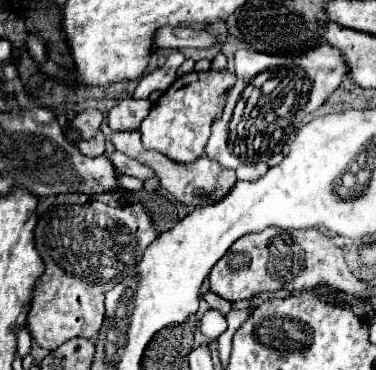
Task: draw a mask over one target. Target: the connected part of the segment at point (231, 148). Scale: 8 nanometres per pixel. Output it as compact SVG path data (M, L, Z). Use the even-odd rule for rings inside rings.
M319 45L303 55L271 55L271 53L259 53L249 49L239 49L235 53L235 85L225 93L225 107L219 119L211 125L211 137L205 145L205 155L215 157L215 161L223 167L237 169L241 165L253 165L261 161L269 161L269 157L285 143L285 137L279 139L279 135L273 135L275 129L281 129L285 135L289 135L295 127L295 95L319 95L319 103L315 101L315 109L321 107L329 95L337 89L345 75L345 65L337 49L329 45ZM263 71L269 71L273 79L261 87L261 95L257 99L257 107L253 111L245 111L243 115L233 115L237 101L241 99L243 89L253 81L253 75L259 75Z

